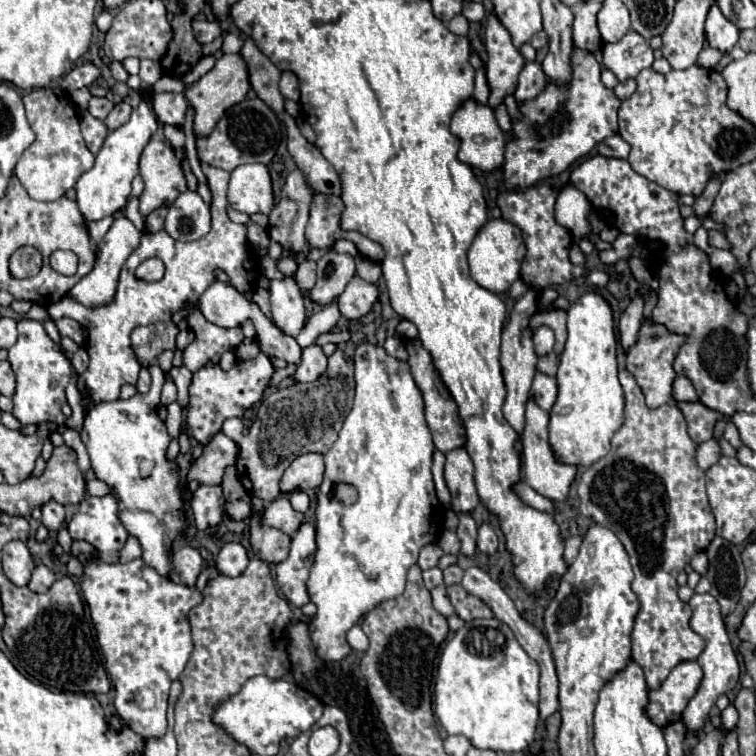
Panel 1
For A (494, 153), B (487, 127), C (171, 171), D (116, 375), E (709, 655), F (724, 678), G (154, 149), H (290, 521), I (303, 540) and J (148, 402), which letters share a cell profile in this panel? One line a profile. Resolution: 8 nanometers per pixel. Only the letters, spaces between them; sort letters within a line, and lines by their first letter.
A B
C G
D
E F
H
I
J

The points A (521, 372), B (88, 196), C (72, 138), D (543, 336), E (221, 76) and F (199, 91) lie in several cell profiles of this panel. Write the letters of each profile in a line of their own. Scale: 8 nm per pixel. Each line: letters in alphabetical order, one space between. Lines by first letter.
A
B
C
D
E F

